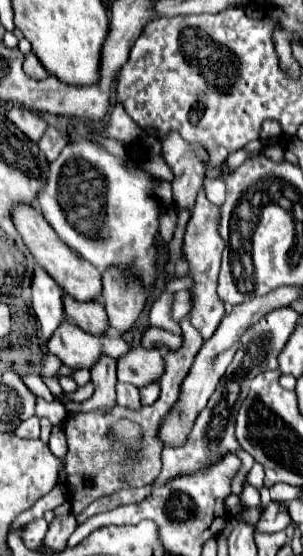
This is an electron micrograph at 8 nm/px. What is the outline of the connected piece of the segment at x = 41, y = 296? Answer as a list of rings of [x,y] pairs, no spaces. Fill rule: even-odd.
[[[41,266],[33,270],[31,308],[37,316],[43,336],[49,338],[55,332],[55,328],[61,324],[63,314],[65,314],[63,312],[63,292],[59,284]]]

